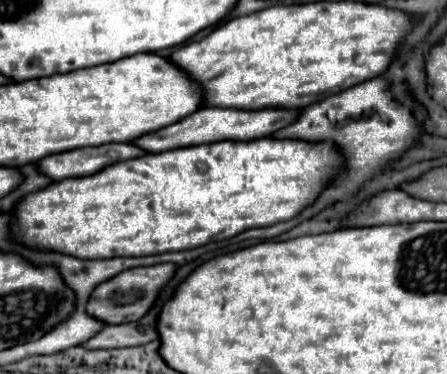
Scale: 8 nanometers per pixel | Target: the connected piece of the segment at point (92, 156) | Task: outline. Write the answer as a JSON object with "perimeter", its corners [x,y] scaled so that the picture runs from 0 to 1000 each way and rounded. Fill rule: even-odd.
{"perimeter":[[[230,385],[213,396],[172,396],[136,412],[114,412],[87,433],[96,465],[123,481],[163,471],[204,471],[248,439],[311,422],[329,412],[302,385]]]}

